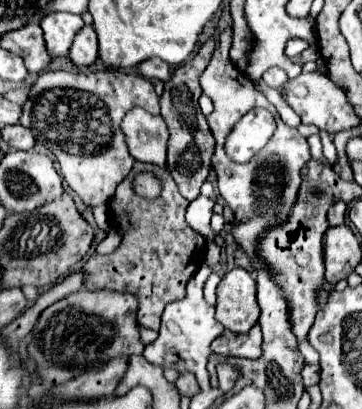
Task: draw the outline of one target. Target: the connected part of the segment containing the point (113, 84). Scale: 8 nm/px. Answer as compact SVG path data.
M42 72L22 106L20 124L42 138L44 146L56 156L64 180L82 202L108 202L134 164L120 130L124 114L134 106L142 106L152 114L160 112L152 84L138 74Z

